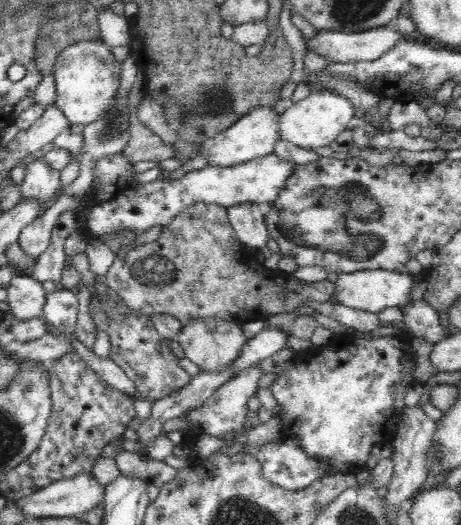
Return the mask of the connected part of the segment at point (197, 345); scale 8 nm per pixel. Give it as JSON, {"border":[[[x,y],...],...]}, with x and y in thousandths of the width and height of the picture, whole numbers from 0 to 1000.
{"border":[[[458,604],[419,606],[406,617],[397,617],[384,648],[403,680],[430,693],[434,705],[484,705],[518,678],[538,644],[527,638],[516,615]]]}

